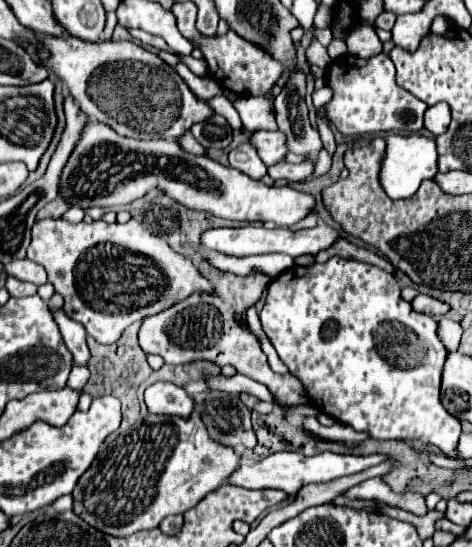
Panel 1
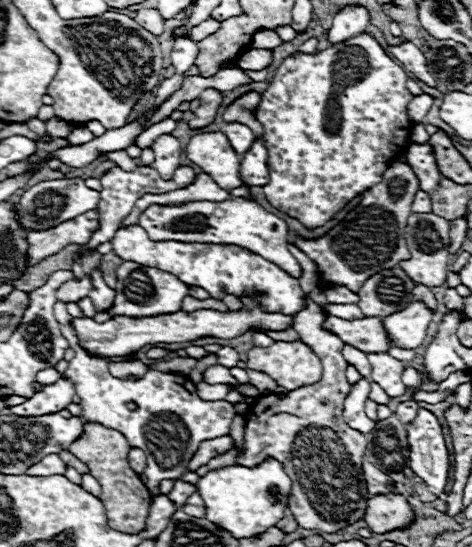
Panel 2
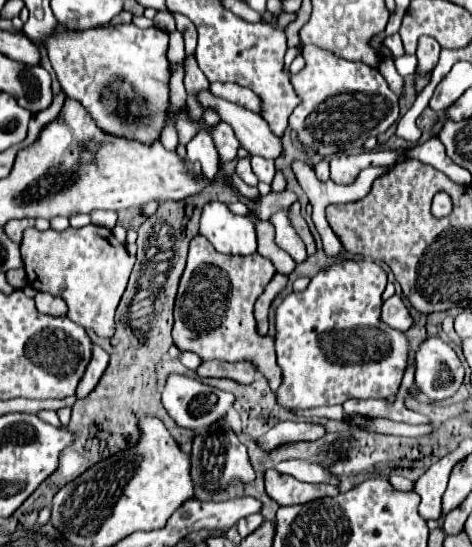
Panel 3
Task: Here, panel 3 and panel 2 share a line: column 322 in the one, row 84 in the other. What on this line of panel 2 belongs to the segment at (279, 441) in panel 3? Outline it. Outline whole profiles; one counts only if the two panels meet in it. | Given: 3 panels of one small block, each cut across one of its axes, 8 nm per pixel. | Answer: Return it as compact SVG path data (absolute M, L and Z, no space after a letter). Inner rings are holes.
M406 40L406 42L398 44L398 46L384 46L384 48L386 48L386 52L392 54L408 72L412 72L418 80L426 82L428 86L436 86L434 78L432 78L430 72L428 72L424 54L422 54L410 40Z

